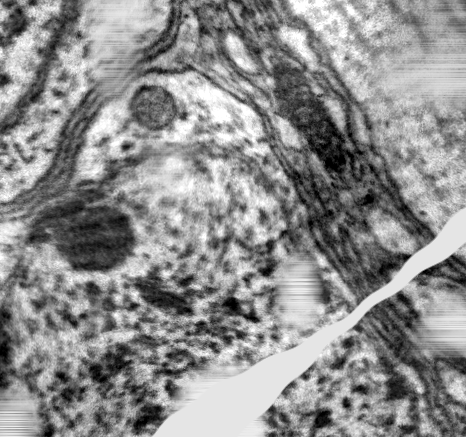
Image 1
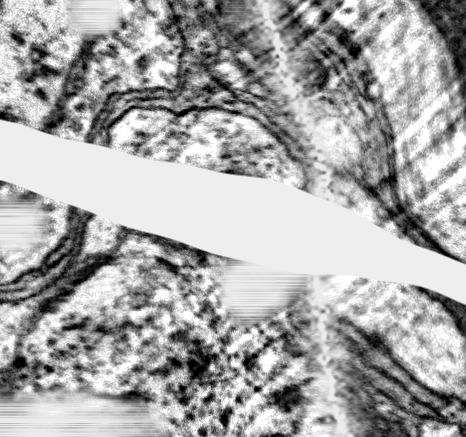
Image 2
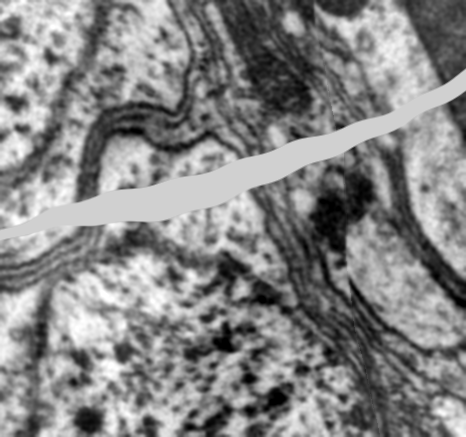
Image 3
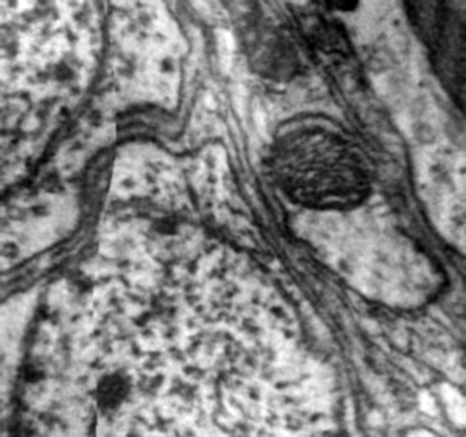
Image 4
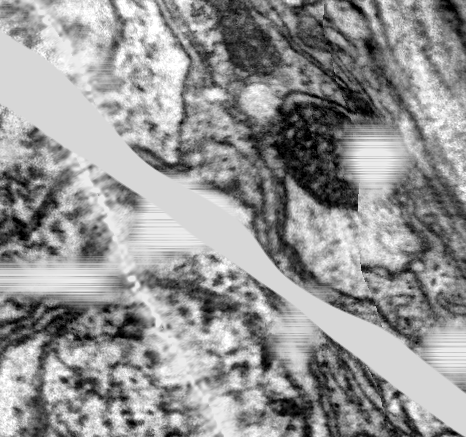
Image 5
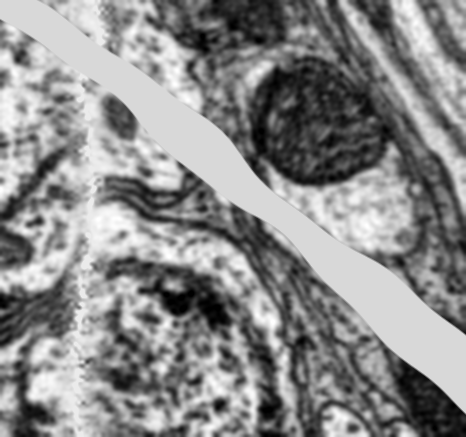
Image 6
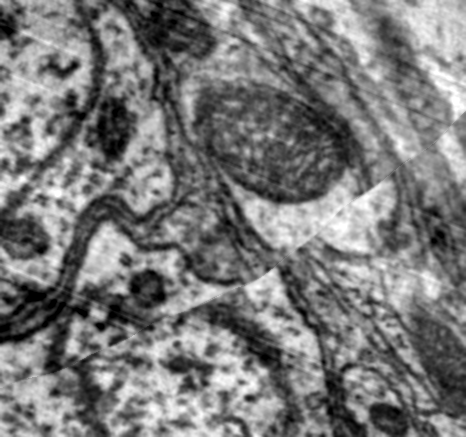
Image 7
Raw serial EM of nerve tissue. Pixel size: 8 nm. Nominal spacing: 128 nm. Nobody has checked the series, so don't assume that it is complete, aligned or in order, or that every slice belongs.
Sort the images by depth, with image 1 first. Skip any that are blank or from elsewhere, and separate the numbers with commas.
1, 2, 3, 4, 5, 6, 7

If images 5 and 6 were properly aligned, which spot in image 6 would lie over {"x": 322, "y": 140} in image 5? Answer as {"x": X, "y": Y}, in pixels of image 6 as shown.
{"x": 318, "y": 131}

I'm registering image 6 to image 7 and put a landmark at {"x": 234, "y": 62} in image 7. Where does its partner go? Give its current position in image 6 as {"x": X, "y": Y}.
{"x": 284, "y": 23}

